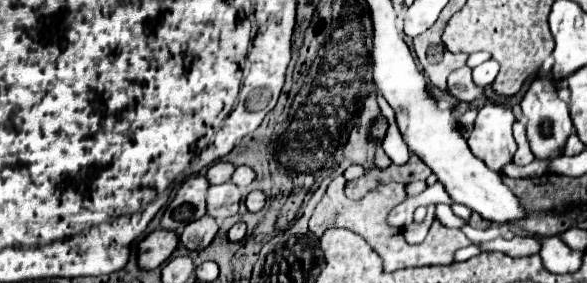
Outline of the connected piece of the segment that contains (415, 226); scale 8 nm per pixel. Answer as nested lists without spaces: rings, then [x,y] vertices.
[[[428,205],[430,207],[430,217],[426,217],[424,223],[410,223],[406,229],[404,229],[404,237],[408,243],[422,243],[430,225],[434,223],[436,219],[436,205]]]

